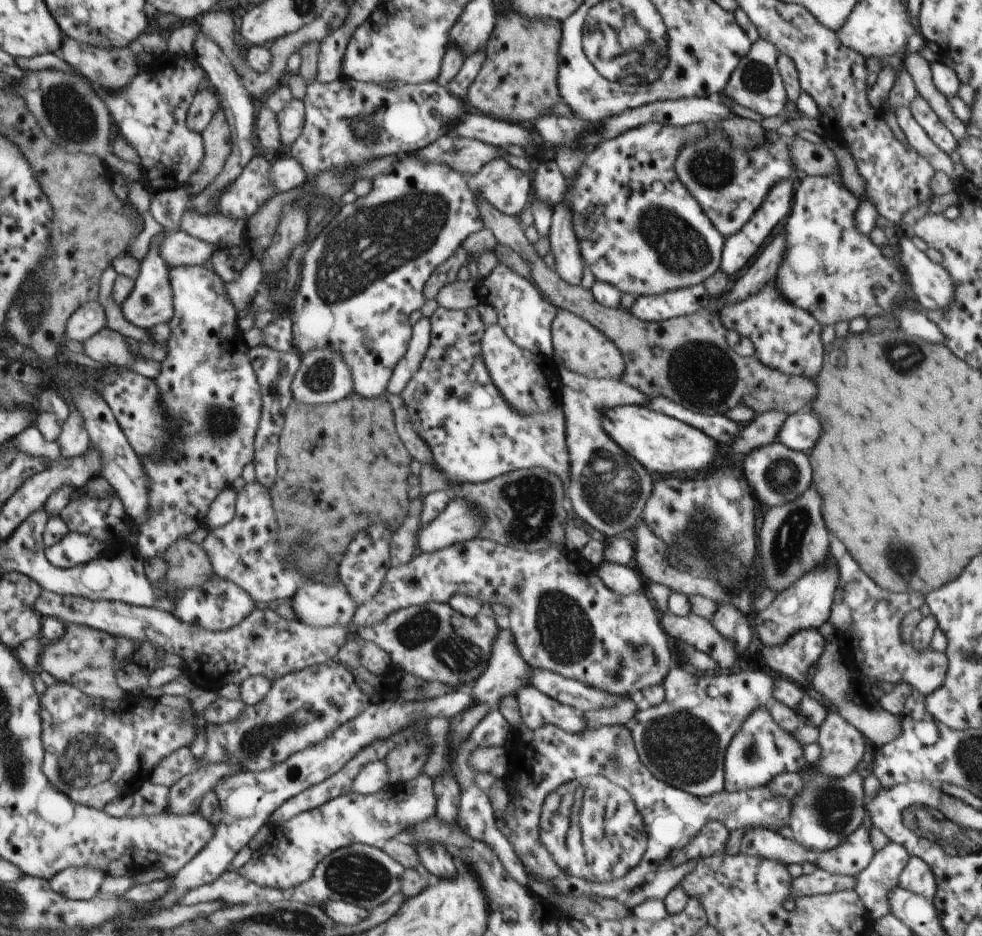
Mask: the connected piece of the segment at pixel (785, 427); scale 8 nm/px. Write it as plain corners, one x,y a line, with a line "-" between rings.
805,410
790,414
781,425
777,442
788,446
790,450
801,451
809,455
820,438
820,422

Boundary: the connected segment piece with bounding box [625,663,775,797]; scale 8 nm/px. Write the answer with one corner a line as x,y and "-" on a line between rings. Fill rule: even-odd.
675,663
662,682
665,692
664,702
648,709
638,709
625,725
634,740
639,761
656,779
693,796
712,797
712,794
723,792
725,790
723,763
726,750
736,732
744,724
744,720
760,706
766,706
773,696
774,679
774,676
762,667
760,670
732,672
730,676
728,674
696,676
690,668

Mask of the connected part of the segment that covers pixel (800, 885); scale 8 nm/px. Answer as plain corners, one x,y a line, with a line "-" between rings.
819,867
810,875
802,875
792,881
792,894
796,898
800,896
815,896
831,894
842,890
855,890
856,877
831,874

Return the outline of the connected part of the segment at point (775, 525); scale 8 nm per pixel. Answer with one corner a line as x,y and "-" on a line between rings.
811,483
806,492
799,498
786,502
782,506
761,509
760,529
760,558
762,558
762,576
768,590
780,594
796,578
812,570
814,566
824,564
830,552
830,538
822,517
822,500
816,494
816,488

